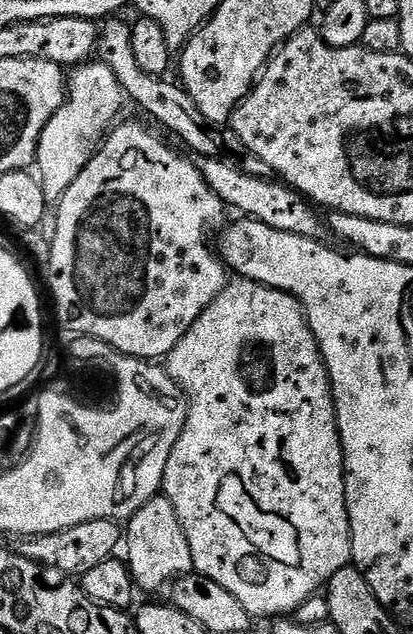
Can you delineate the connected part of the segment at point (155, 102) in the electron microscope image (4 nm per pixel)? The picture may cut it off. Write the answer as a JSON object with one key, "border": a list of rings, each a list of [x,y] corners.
{"border":[[[109,18],[104,21],[105,28],[103,24],[97,37],[96,55],[99,57],[100,63],[107,65],[111,74],[115,74],[115,78],[119,78],[119,86],[123,86],[126,97],[132,103],[134,100],[150,116],[150,118],[148,117],[150,121],[158,120],[162,124],[160,127],[166,133],[174,132],[186,144],[184,147],[194,157],[207,160],[228,160],[243,174],[251,174],[264,180],[270,179],[274,175],[271,166],[267,166],[267,162],[263,162],[263,158],[251,154],[251,150],[247,150],[247,146],[243,146],[243,138],[239,138],[239,134],[235,134],[233,127],[229,124],[207,122],[207,118],[203,118],[203,113],[199,111],[199,106],[195,106],[195,102],[186,94],[180,83],[172,84],[169,78],[148,76],[144,72],[139,66],[138,59],[135,58],[135,50],[131,50],[130,25],[117,19],[121,18]]]}

